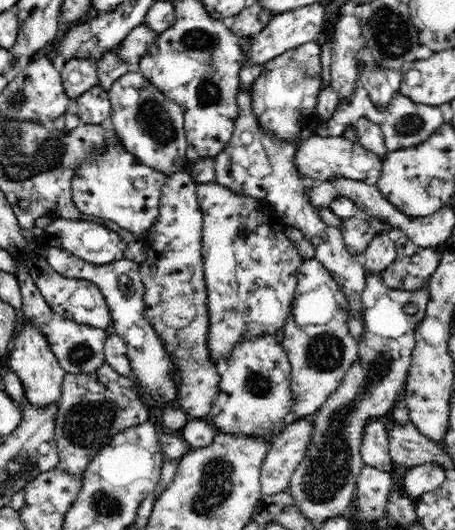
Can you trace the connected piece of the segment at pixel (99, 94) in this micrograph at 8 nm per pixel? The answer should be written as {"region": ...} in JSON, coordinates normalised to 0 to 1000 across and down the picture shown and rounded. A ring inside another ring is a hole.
{"region":[[[213,158],[167,187],[169,217],[178,234],[220,234],[233,223],[244,223],[244,192],[237,175]]]}

